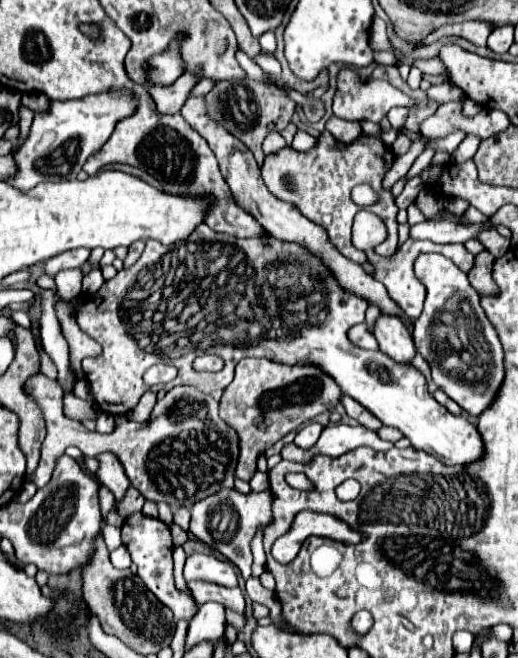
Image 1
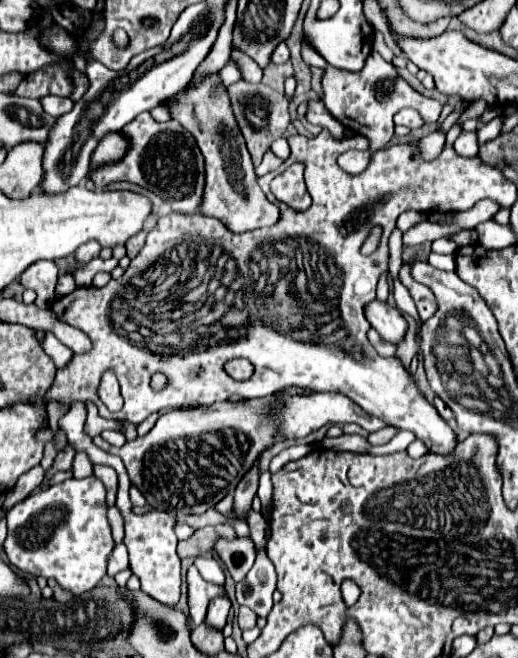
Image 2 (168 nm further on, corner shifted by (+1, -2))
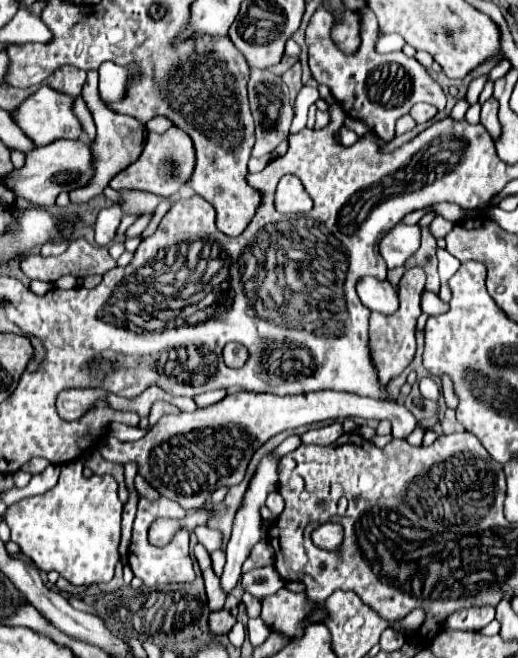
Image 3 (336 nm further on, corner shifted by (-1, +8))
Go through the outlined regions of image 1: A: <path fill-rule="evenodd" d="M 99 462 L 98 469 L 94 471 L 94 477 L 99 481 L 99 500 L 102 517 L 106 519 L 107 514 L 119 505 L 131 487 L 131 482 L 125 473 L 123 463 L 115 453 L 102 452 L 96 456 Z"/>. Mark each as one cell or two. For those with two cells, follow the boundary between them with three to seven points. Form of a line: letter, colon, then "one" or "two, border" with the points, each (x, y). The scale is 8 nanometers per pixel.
A: two, border (100, 485), (103, 484), (113, 494), (115, 505)

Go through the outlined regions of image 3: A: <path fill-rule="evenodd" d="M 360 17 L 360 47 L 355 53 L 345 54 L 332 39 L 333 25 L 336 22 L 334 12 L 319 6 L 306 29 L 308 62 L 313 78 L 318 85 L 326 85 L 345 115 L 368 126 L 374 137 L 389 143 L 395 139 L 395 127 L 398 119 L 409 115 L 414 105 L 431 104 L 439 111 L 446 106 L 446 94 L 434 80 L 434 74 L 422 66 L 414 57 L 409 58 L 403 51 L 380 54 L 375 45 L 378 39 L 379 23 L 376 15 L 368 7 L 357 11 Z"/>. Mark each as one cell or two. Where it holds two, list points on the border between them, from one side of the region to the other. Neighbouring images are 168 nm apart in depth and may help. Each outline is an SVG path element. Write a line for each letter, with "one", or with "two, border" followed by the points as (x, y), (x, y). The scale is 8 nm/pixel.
A: one

